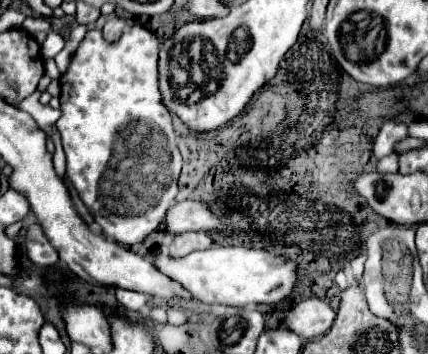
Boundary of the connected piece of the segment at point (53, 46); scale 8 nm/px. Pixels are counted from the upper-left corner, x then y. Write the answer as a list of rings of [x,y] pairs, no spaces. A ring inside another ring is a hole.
[[[55,32],[55,38],[48,36],[41,44],[41,54],[44,58],[54,58],[65,46],[65,41]]]

